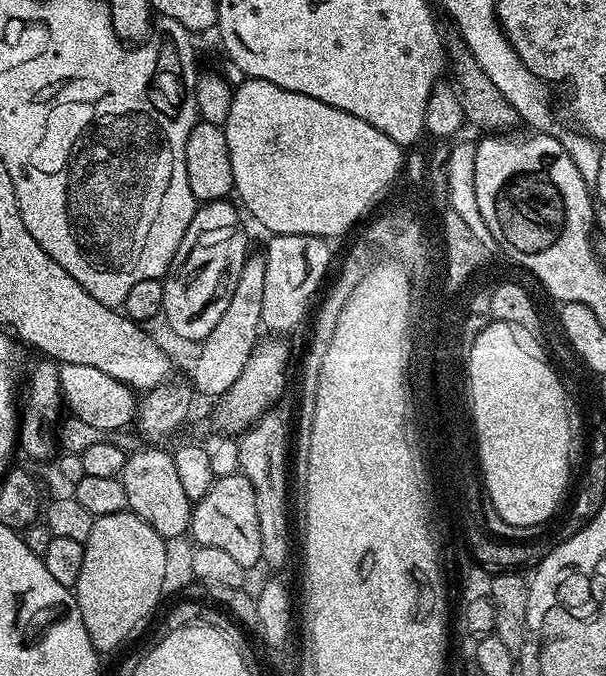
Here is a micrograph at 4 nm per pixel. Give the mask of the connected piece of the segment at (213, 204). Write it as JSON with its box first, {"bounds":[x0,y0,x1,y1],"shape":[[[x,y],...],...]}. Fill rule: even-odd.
{"bounds":[163,198,250,340],"shape":[[[228,198],[210,200],[197,207],[190,226],[186,226],[186,234],[182,234],[182,242],[178,242],[168,274],[163,277],[163,319],[168,319],[169,330],[184,340],[205,340],[221,320],[238,286],[243,264],[250,255],[241,213],[232,202]]]}

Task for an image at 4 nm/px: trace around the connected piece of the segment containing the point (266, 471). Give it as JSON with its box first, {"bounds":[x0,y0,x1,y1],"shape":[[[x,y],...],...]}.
{"bounds":[238,410,290,568],"shape":[[[269,410],[242,432],[238,441],[239,471],[254,486],[263,563],[280,568],[288,560],[288,478],[290,482],[290,428],[276,410]]]}

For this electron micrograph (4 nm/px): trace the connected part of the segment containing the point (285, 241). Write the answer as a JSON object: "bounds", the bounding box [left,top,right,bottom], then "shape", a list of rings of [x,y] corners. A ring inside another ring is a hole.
{"bounds":[260,234,332,333],"shape":[[[306,234],[273,235],[268,249],[263,249],[266,264],[266,280],[263,287],[260,322],[269,333],[292,332],[309,315],[308,299],[325,283],[324,275],[332,264],[332,248],[323,236]]]}

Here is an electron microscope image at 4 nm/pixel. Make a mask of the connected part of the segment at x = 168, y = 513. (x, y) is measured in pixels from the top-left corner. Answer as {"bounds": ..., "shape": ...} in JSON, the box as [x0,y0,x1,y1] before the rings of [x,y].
{"bounds":[119,446,194,542],"shape":[[[160,446],[144,447],[148,448],[141,452],[133,451],[129,455],[124,471],[119,475],[126,490],[127,511],[142,518],[142,522],[149,524],[165,541],[172,542],[175,536],[180,536],[183,532],[185,535],[191,529],[194,504],[186,498],[186,490],[182,490],[172,452],[156,448]]]}

